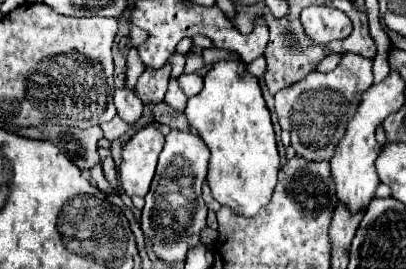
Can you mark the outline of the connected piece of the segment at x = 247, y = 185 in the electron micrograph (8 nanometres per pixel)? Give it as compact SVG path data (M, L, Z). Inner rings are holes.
M233 60L217 62L203 80L205 80L203 90L197 96L187 100L185 116L187 116L189 124L199 132L199 136L203 138L203 142L207 144L207 148L211 152L209 172L207 172L207 182L209 182L211 194L219 204L229 206L235 214L255 216L263 206L269 204L273 188L277 184L277 174L281 168L275 132L273 132L273 124L271 124L271 114L261 96L259 80L255 76L247 74L243 62L233 62Z

